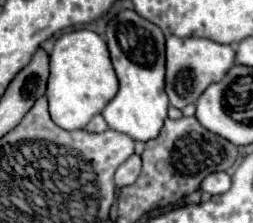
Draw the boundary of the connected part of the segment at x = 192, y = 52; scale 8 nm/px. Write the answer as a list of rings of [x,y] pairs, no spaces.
[[[168,36],[166,38],[166,92],[170,98],[170,104],[176,108],[184,108],[190,102],[196,102],[198,96],[216,80],[222,80],[228,74],[228,68],[232,68],[236,60],[236,54],[232,46],[218,44],[214,40],[206,38],[178,38]]]

